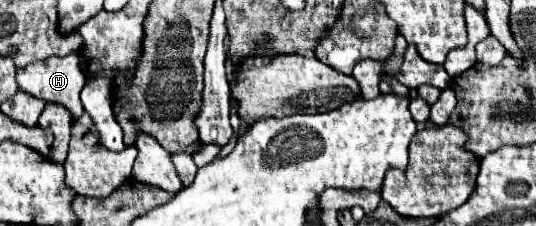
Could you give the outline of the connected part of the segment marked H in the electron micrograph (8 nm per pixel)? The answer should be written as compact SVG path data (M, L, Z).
M69 54L69 56L51 56L43 62L33 62L31 66L25 66L23 70L17 70L17 84L23 92L41 98L45 102L59 102L63 106L67 106L73 114L73 118L79 118L83 114L83 104L79 100L79 92L85 84L83 72L79 70L79 56L77 54Z

